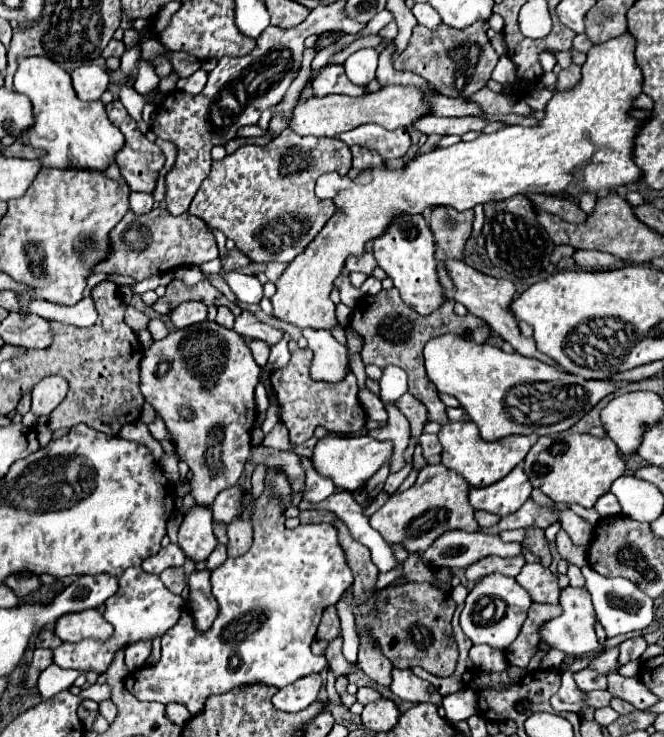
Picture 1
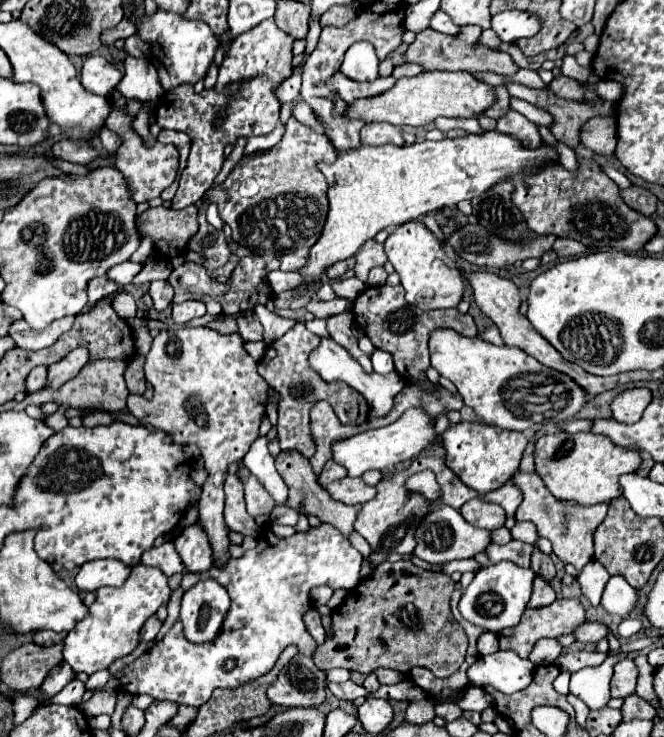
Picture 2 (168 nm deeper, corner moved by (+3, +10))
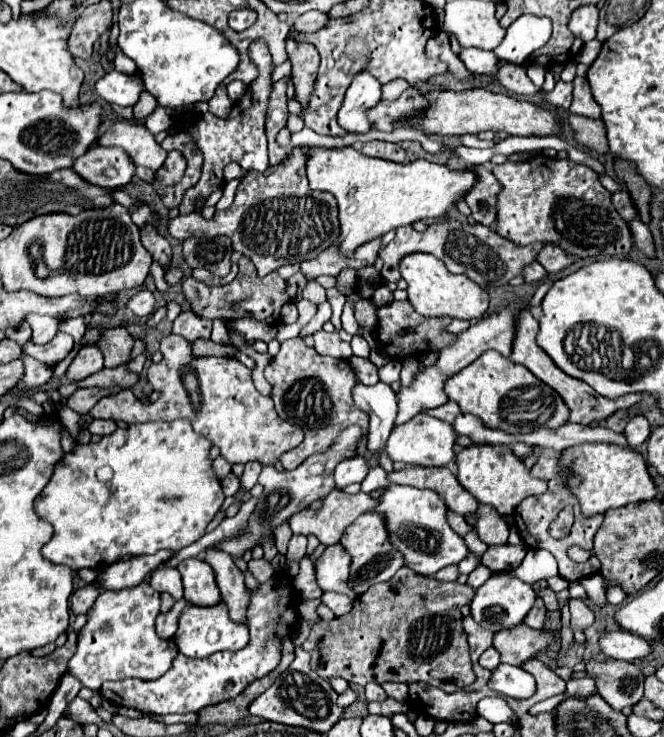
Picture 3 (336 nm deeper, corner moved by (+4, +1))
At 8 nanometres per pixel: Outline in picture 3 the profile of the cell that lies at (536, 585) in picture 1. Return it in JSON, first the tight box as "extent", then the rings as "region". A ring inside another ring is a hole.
{"extent":[525,597,545,629],"region":[[[537,597],[537,601],[535,601],[535,605],[531,607],[531,611],[527,613],[527,617],[525,617],[525,625],[529,625],[529,627],[533,627],[533,629],[541,629],[543,627],[543,621],[545,621],[545,605],[543,605],[543,599],[541,597]]]}

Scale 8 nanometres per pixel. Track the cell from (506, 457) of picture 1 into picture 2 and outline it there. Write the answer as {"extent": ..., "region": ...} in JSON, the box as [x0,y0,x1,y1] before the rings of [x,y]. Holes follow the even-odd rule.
{"extent":[444,422,528,494],"region":[[[460,422],[452,424],[444,432],[444,448],[446,448],[446,464],[456,476],[478,494],[488,494],[492,490],[502,488],[520,468],[522,452],[528,444],[524,432],[500,430],[490,424],[480,422]]]}

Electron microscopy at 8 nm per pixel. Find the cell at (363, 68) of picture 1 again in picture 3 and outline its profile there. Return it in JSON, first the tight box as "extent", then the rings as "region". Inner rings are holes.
{"extent":[339,69,381,133],"region":[[[367,69],[355,73],[339,109],[339,125],[351,133],[367,133],[371,125],[365,117],[365,109],[373,107],[379,99],[381,83]]]}

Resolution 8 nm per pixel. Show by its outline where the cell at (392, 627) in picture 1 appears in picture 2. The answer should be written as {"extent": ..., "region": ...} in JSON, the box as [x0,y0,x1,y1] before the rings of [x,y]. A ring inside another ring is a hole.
{"extent":[314,562,468,678],"region":[[[384,562],[368,578],[362,578],[346,596],[344,604],[332,612],[332,634],[314,650],[314,664],[320,670],[346,668],[370,674],[376,668],[392,668],[406,674],[416,666],[428,668],[436,678],[452,676],[466,658],[468,638],[450,612],[454,580],[444,572],[430,572],[412,562]]]}

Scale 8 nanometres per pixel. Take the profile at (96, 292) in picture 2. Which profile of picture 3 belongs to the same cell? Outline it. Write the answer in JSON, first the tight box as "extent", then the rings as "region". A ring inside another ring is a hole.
{"extent":[127,289,155,317],"region":[[[137,289],[137,293],[131,295],[131,299],[127,301],[127,307],[129,307],[133,313],[141,315],[141,317],[151,315],[151,313],[153,313],[153,305],[155,305],[155,297],[153,297],[153,293],[147,291],[147,289]]]}

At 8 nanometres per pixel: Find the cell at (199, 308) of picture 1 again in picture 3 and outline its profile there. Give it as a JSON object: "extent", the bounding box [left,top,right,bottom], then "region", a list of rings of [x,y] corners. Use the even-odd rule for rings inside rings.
{"extent":[173,311,211,341],"region":[[[185,311],[173,321],[173,333],[185,337],[187,341],[195,341],[199,337],[207,339],[211,335],[211,321],[199,317],[191,311]]]}

